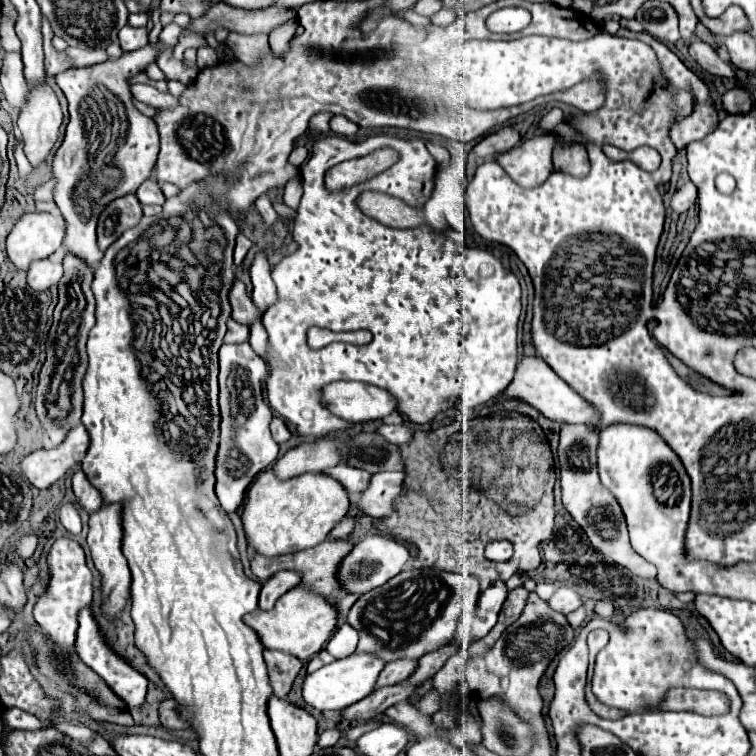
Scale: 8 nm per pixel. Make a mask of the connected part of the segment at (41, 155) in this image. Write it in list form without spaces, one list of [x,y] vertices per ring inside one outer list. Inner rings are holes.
[[[44,82],[30,84],[30,96],[20,108],[18,128],[24,140],[24,152],[32,166],[38,166],[58,140],[58,128],[62,124],[62,110],[54,90]]]

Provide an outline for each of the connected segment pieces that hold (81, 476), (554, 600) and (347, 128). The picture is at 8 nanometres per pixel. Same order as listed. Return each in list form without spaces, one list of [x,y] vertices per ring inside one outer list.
[[[78,468],[76,474],[72,476],[72,488],[74,488],[74,494],[76,494],[76,500],[78,504],[88,512],[88,514],[94,514],[100,506],[102,506],[102,496],[100,492],[88,482],[86,474]]]
[[[558,586],[556,592],[552,594],[552,598],[548,600],[550,608],[554,608],[556,612],[562,612],[562,614],[570,614],[572,610],[580,608],[582,606],[582,598],[578,592],[574,592],[572,588],[568,586]]]
[[[334,116],[330,120],[330,130],[338,136],[346,136],[346,138],[352,138],[356,132],[358,132],[358,126],[354,122],[350,122],[346,116]]]

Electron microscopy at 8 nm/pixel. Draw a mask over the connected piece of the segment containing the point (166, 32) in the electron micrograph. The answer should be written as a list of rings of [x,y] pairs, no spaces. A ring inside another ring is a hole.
[[[172,22],[163,27],[160,33],[160,42],[166,46],[176,46],[178,36],[180,36],[180,26]]]

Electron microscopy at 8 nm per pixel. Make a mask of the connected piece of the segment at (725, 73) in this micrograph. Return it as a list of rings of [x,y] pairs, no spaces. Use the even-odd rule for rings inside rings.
[[[692,42],[688,46],[688,54],[708,72],[708,74],[714,74],[714,76],[722,76],[722,78],[732,78],[734,76],[734,70],[728,62],[720,60],[720,56],[716,54],[716,50],[706,44],[706,42]]]

